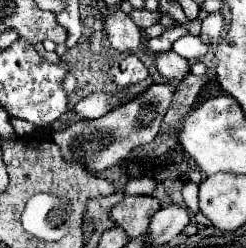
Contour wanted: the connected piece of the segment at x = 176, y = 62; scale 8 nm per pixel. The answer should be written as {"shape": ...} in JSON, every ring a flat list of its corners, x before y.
{"shape":[[167,50,167,52,161,52,157,56,157,70,165,78,171,80,171,76,175,76,181,82,189,74,189,64,187,64,185,58,181,58,179,54,175,54,173,50]]}

